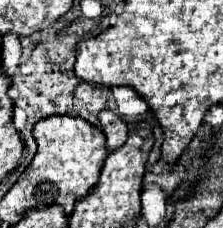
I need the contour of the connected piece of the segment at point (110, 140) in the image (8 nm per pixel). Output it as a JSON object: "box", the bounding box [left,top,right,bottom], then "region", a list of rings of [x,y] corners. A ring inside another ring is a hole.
{"box":[98,110,128,152],"region":[[[112,110],[100,112],[98,118],[100,118],[100,128],[106,134],[108,150],[112,152],[112,150],[120,148],[126,142],[126,138],[128,138],[128,128],[126,128],[124,120],[118,114],[114,114]]]}

